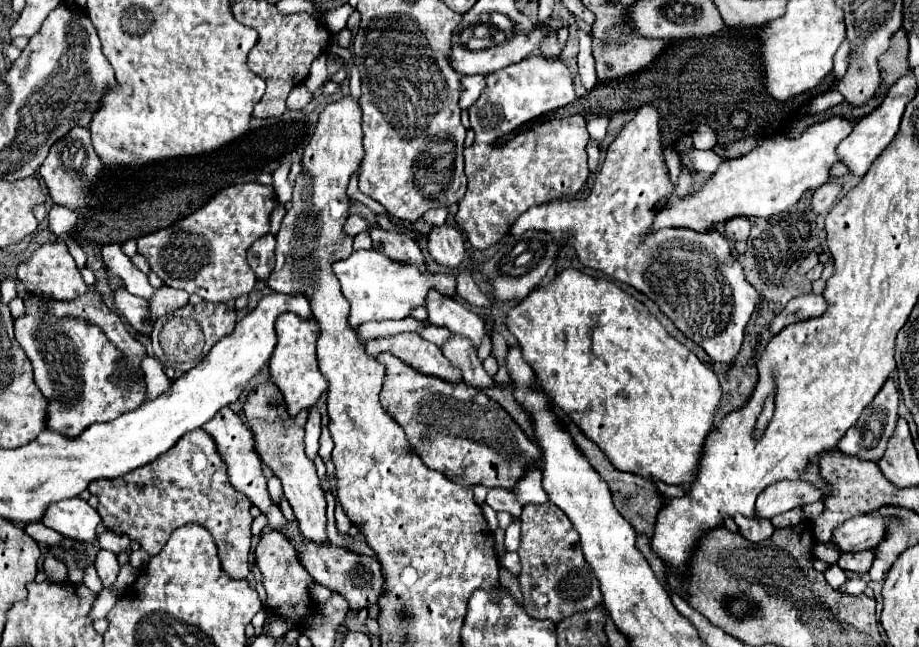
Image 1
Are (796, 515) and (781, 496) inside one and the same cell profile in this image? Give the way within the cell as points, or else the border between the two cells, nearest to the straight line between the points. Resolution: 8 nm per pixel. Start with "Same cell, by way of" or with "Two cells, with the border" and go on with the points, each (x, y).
Two cells, with the border (771, 520), (774, 516), (786, 513), (787, 511), (796, 508), (802, 508)

